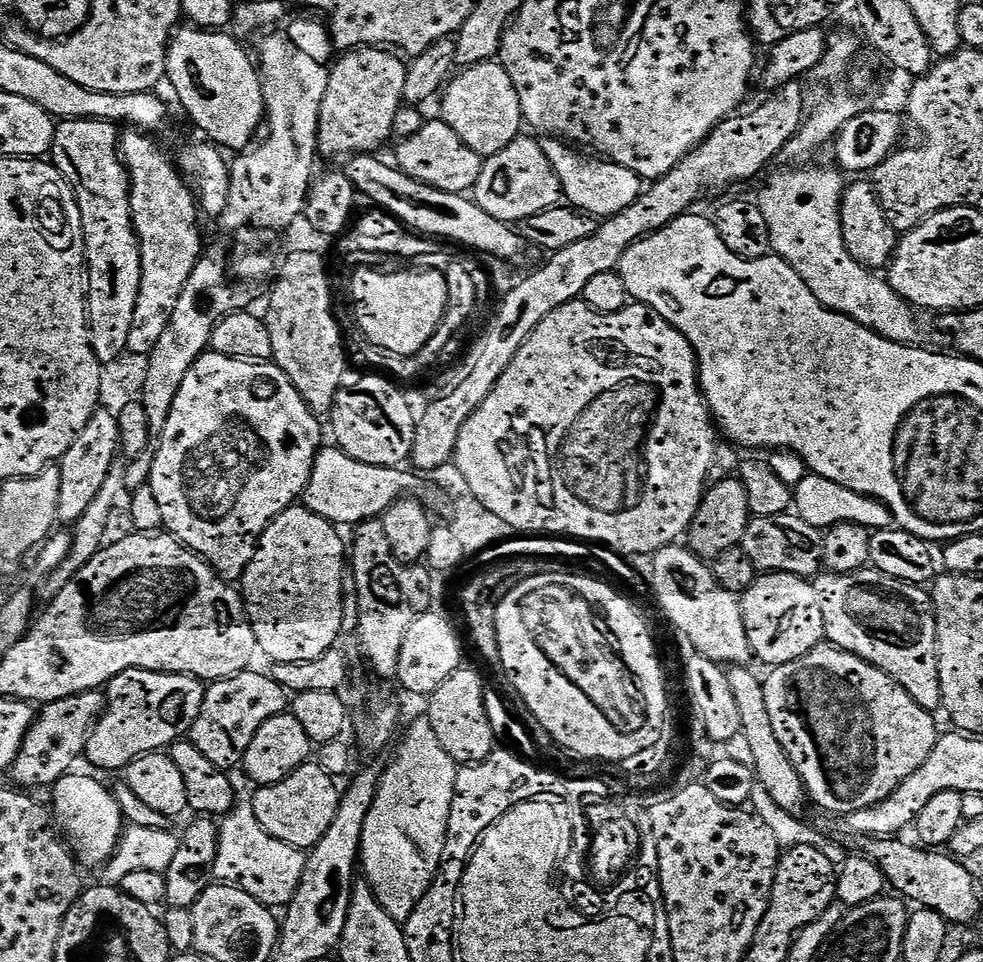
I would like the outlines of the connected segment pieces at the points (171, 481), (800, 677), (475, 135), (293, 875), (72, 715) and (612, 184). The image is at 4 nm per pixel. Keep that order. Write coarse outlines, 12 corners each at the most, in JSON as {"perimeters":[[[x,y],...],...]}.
{"perimeters":[[[211,350],[152,460],[164,528],[236,582],[305,495],[321,417]],[[841,648],[763,681],[824,808],[875,808],[926,762],[936,716]],[[499,62],[467,67],[439,115],[482,158],[525,123]],[[255,818],[219,829],[218,856],[238,887],[291,905],[305,853]],[[100,690],[43,705],[10,769],[56,785],[87,753]],[[559,138],[543,146],[563,199],[593,218],[640,196],[634,170]]]}

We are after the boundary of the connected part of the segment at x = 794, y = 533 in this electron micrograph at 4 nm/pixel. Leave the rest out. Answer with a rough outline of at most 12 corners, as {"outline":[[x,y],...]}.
{"outline":[[795,514],[752,516],[756,568],[816,578],[824,532]]}

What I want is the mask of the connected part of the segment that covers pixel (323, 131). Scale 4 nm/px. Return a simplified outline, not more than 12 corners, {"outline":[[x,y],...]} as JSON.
{"outline":[[380,46],[331,65],[324,156],[392,140],[407,63]]}

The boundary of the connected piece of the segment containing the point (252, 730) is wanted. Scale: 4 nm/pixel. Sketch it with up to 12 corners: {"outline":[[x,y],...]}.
{"outline":[[249,670],[207,689],[198,751],[237,767],[260,727],[289,711],[279,679]]}

